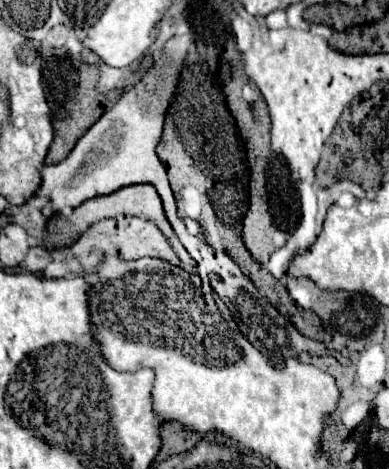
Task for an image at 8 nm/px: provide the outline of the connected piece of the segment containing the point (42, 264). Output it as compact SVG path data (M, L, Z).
M34 246L34 248L30 248L30 252L28 252L28 256L26 256L26 260L24 260L22 266L24 266L28 272L32 272L32 274L42 274L44 268L46 268L50 262L52 262L50 252L48 252L46 248L42 248L42 246Z

